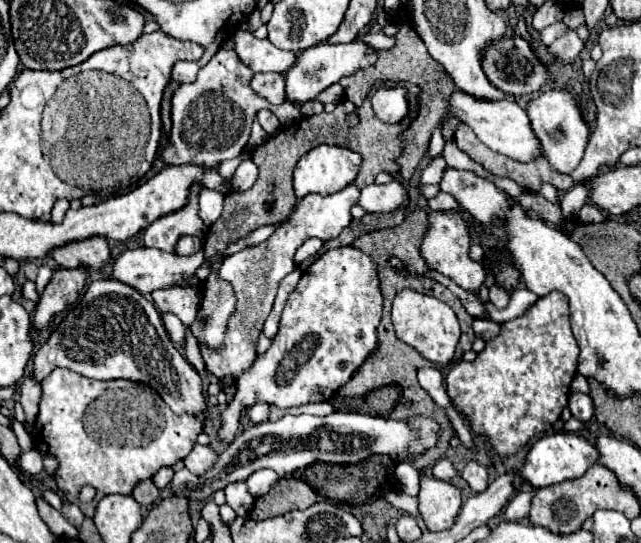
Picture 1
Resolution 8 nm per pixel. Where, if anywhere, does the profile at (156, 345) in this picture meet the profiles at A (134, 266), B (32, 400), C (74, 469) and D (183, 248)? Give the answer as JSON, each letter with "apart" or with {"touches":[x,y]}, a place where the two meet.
{"A":{"touches":[129,285]},"B":{"touches":[35,379]},"C":{"touches":[132,381]},"D":"apart"}

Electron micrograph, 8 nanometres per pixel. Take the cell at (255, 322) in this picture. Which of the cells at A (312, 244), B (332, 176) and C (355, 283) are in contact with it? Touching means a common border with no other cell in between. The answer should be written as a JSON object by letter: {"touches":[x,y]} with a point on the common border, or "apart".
{"A":{"touches":[302,244]},"B":{"touches":[325,195]},"C":{"touches":[248,368]}}

